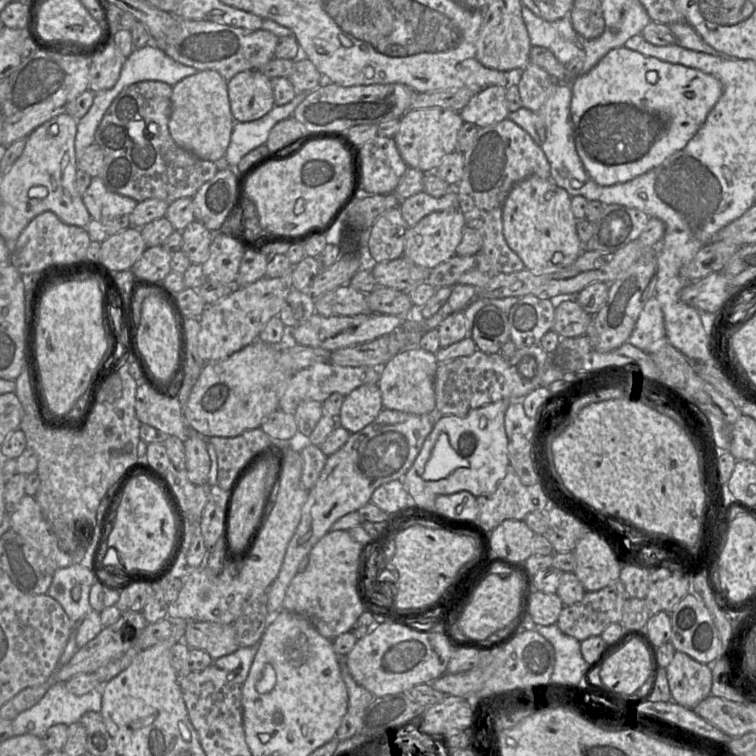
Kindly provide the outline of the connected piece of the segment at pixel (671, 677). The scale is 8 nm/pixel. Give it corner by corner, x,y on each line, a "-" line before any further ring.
675,652
666,674
672,700
685,708
694,709
711,695
711,666
701,664
683,652

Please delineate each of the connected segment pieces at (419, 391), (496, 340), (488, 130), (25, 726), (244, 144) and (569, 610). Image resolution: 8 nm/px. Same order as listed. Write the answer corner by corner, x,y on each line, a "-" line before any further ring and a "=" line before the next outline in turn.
420,347
403,350
380,368
378,387
383,408
416,415
435,414
436,355
=
492,305
483,307
474,318
470,337
478,350
486,354
498,353
510,340
507,314
=
506,118
497,124
479,128
463,158
463,175
456,185
456,192
466,226
479,231
483,240
482,253
490,259
497,272
510,274
523,270
523,261
509,248
503,235
503,205
510,190
519,181
530,176
550,178
547,157
524,129
=
57,682
49,688
37,704
21,712
12,720
13,736
30,734
42,738
46,731
53,725
65,724
69,726
73,723
80,722
81,717
86,712
101,712
102,697
102,687
94,689
85,695
77,696
67,690
65,682
=
313,91
297,93
283,106
274,106
270,112
258,120
235,122
230,144
225,156
218,160
220,168
236,168
241,159
253,149
266,144
271,129
280,121
293,116
295,109
=
619,579
601,590
585,591
581,601
563,607
556,624
564,634
580,642
600,636
608,625
621,622
627,598

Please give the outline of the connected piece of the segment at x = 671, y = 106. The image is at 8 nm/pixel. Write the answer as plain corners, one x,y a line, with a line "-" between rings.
532,46
529,62
543,68
556,82
571,86
570,120
575,148
590,178
602,186
628,182
683,149
722,94
721,82
712,75
645,56
624,46
610,50
590,71
572,79
566,67
544,47

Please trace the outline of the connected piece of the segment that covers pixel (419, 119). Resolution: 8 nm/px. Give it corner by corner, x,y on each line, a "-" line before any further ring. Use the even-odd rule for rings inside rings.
441,107
409,109
400,118
399,130
393,138
408,168
431,173
438,168
445,156
455,151
458,132
463,123
459,112
451,109

